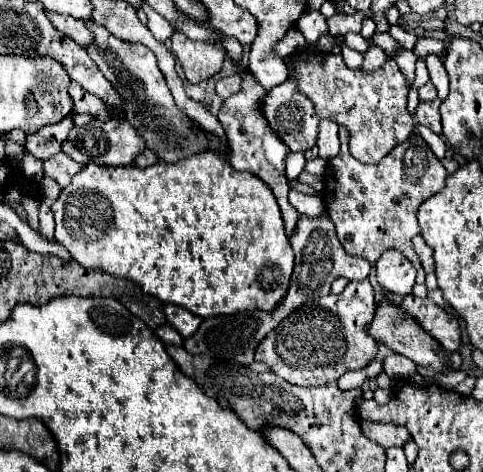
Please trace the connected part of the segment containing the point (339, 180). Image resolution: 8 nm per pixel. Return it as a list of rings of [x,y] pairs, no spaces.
[[[339,127],[339,139],[341,151],[335,159],[329,161],[329,175],[325,177],[323,199],[327,213],[335,223],[335,231],[343,249],[349,255],[365,257],[371,263],[375,263],[379,255],[389,247],[397,249],[415,267],[416,283],[424,284],[426,273],[411,245],[411,239],[419,235],[419,205],[445,187],[445,167],[419,135],[413,135],[411,141],[397,145],[375,165],[363,165],[349,155],[347,133],[343,133],[343,127]]]

